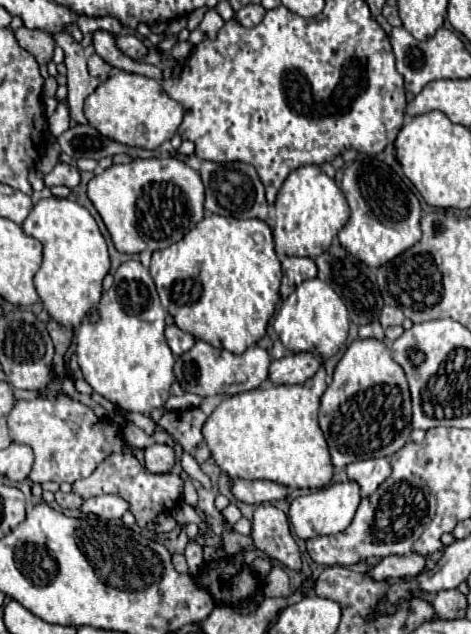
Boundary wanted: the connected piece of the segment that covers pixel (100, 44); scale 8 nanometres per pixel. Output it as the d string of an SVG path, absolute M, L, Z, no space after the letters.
M95 31L93 33L93 47L95 47L95 53L103 61L107 61L109 65L113 65L113 67L119 67L119 69L129 71L129 73L139 73L139 75L145 75L145 77L153 77L155 81L163 79L163 73L161 73L159 67L147 65L147 63L139 63L139 61L133 61L131 57L123 55L117 49L115 37L109 35L109 31Z

